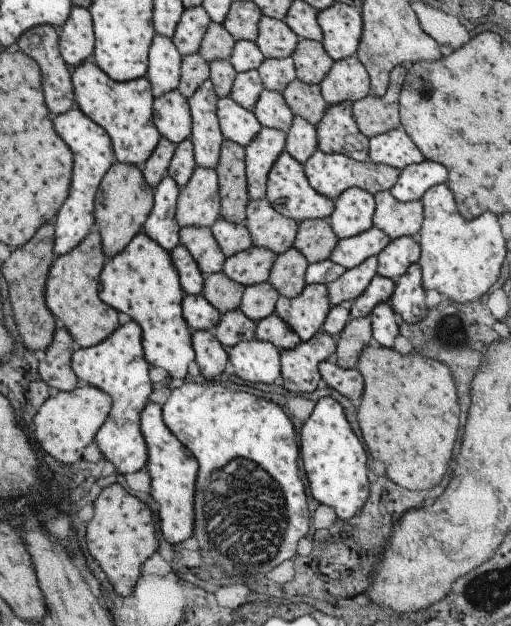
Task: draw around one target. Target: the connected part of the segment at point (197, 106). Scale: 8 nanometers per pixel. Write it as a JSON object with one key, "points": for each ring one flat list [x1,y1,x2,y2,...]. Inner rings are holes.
{"points":[[210,80,204,81,188,99,192,119,191,135,195,162,198,166,215,168,219,162,223,137,216,115,217,101]]}

